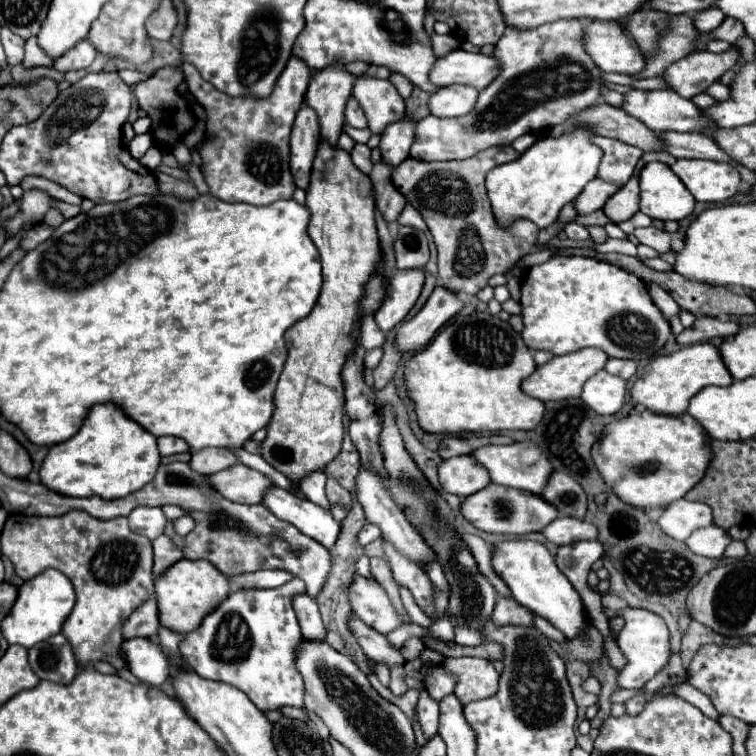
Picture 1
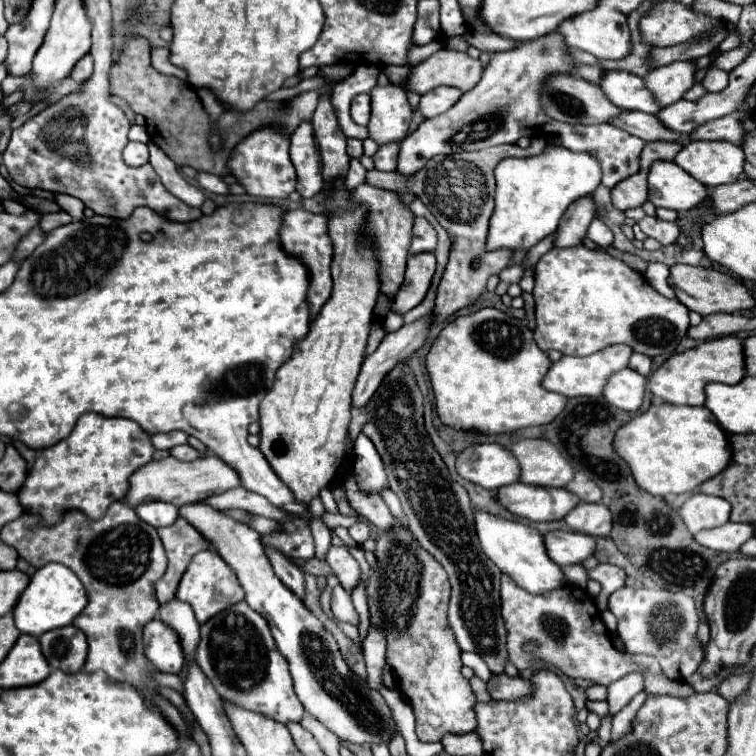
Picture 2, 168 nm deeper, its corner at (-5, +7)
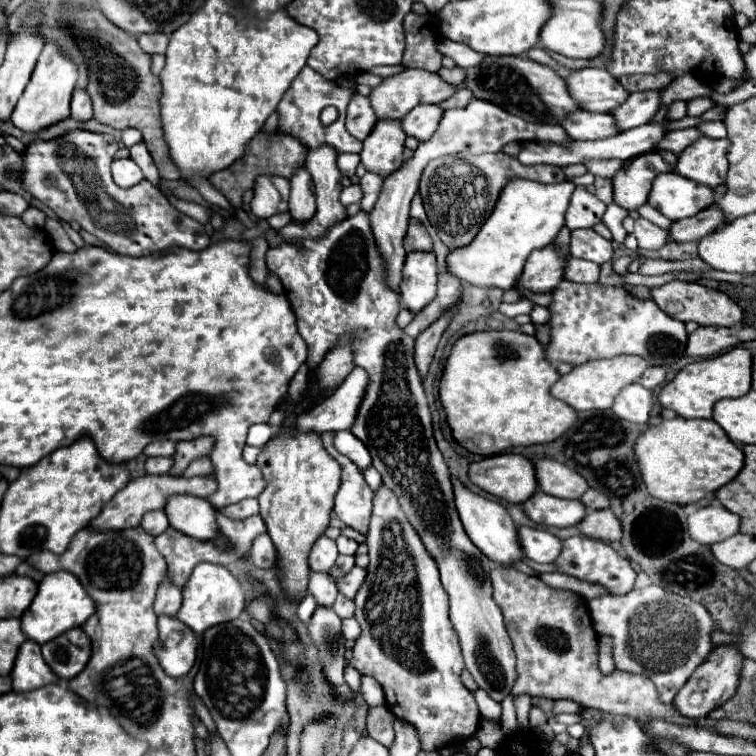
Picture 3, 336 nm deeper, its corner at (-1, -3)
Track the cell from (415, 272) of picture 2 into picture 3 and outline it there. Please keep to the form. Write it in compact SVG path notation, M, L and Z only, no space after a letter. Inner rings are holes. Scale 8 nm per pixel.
M432 251L408 253L402 271L400 299L404 307L418 313L436 297L436 257Z

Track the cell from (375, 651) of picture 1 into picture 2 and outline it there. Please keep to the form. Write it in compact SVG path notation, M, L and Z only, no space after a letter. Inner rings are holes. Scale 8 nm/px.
M342 585L334 587L330 605L332 605L332 613L334 613L334 617L338 621L344 621L344 623L350 623L354 627L360 627L360 615L356 613L356 609L352 605L350 593L346 593L346 589Z

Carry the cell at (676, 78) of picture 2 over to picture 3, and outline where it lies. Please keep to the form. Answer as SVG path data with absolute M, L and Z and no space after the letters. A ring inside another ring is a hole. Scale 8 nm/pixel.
M660 91L632 93L626 99L626 103L618 107L618 111L610 111L610 113L614 113L614 123L618 123L618 129L626 131L650 121L660 109L658 105L660 105Z

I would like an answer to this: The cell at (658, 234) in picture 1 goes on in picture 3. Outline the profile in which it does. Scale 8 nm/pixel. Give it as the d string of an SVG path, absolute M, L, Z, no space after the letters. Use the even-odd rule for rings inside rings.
M642 217L634 221L634 237L638 239L638 247L642 249L660 249L668 241L668 233L664 229Z

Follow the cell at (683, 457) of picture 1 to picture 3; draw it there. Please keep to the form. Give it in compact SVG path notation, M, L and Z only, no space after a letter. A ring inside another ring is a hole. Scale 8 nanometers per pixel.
M676 417L662 421L660 425L648 427L648 431L638 437L634 451L648 493L656 499L678 505L700 501L708 493L730 483L744 467L742 447L730 441L722 427L712 419Z

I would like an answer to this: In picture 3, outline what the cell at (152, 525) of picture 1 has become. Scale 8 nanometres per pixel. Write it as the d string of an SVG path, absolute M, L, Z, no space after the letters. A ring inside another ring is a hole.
M150 511L144 515L142 519L142 529L150 535L160 535L162 531L168 529L168 519L166 519L166 513L164 511Z

